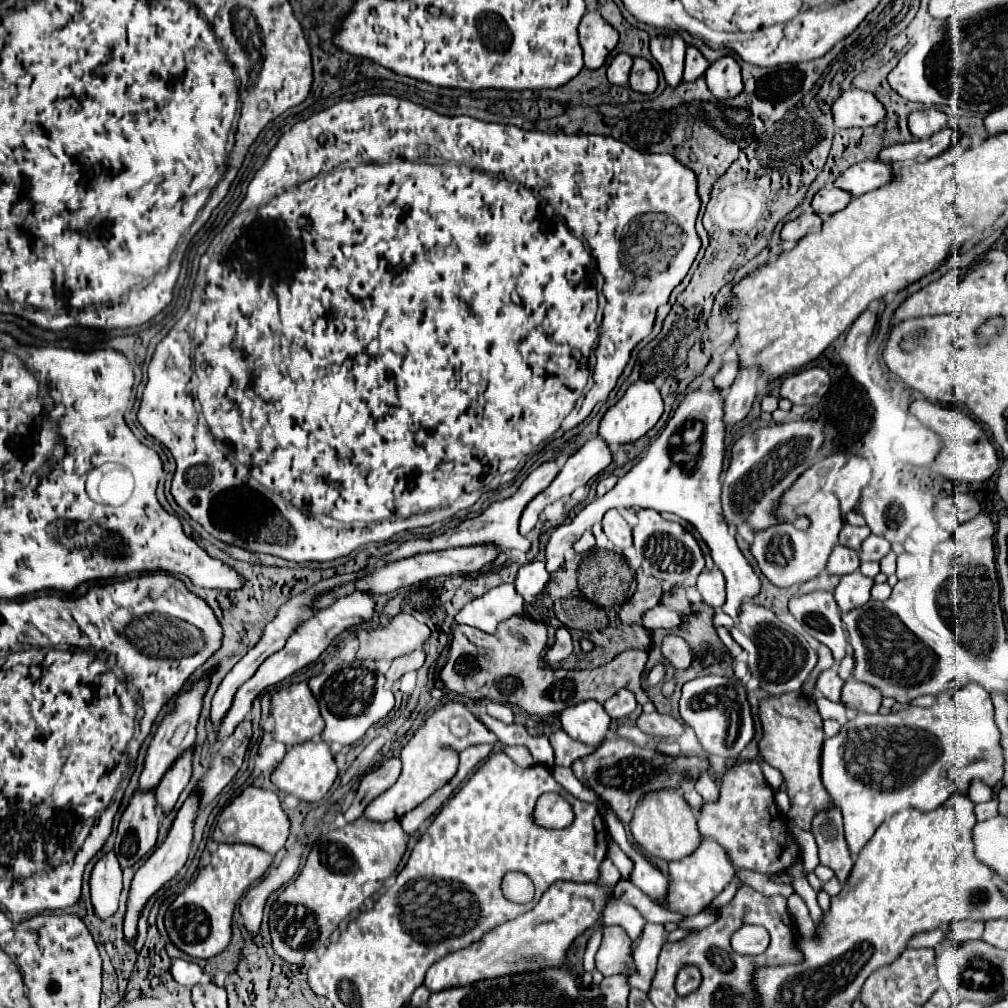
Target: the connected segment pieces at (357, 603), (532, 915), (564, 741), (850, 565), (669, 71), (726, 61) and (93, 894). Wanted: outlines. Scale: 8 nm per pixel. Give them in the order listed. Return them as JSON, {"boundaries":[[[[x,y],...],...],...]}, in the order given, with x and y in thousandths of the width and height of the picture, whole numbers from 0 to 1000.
{"boundaries":[[[[349,587],[349,589],[341,591],[341,593],[335,593],[335,595],[333,595],[331,599],[327,599],[325,603],[315,605],[308,615],[300,617],[300,621],[286,633],[284,641],[282,641],[278,647],[274,647],[274,649],[270,649],[268,653],[264,653],[264,655],[260,657],[260,661],[256,663],[256,667],[254,667],[246,677],[242,677],[242,679],[238,681],[238,685],[236,685],[234,690],[232,690],[230,702],[226,704],[224,712],[220,714],[220,718],[218,718],[218,722],[216,722],[216,732],[214,732],[216,736],[214,736],[212,744],[214,744],[214,742],[218,740],[218,736],[220,736],[224,730],[228,730],[230,724],[234,724],[234,720],[246,710],[252,692],[254,692],[262,683],[280,677],[282,673],[290,671],[290,669],[296,667],[298,663],[302,663],[302,661],[310,659],[312,655],[315,655],[315,651],[327,641],[327,637],[329,637],[337,627],[341,627],[345,621],[353,621],[353,619],[363,617],[363,615],[369,611],[369,605],[371,605],[371,595],[369,595],[367,589]]],[[[601,850],[595,860],[599,860],[599,866],[604,866],[604,880],[598,877],[548,877],[532,901],[486,923],[480,927],[480,931],[476,931],[476,935],[470,935],[468,938],[462,938],[452,946],[444,946],[437,954],[429,956],[421,978],[435,984],[444,978],[462,978],[480,970],[508,964],[530,964],[542,958],[558,958],[563,938],[581,921],[593,915],[607,881],[615,873],[615,866],[605,851]]],[[[554,724],[552,728],[548,728],[546,738],[552,748],[552,760],[567,760],[569,754],[575,754],[575,752],[591,746],[591,742],[587,742],[579,736],[567,734],[560,724]]],[[[829,542],[823,550],[823,556],[821,556],[821,567],[823,569],[831,569],[831,571],[837,571],[837,569],[845,569],[849,567],[853,562],[853,552],[849,546],[841,546],[839,542]]],[[[651,36],[645,40],[645,50],[655,62],[663,85],[673,85],[679,71],[681,42],[675,36]]],[[[716,56],[710,62],[706,62],[698,77],[700,77],[704,91],[714,99],[728,97],[730,93],[736,91],[734,63],[726,56]]],[[[113,845],[103,847],[89,869],[89,891],[97,911],[107,911],[117,903],[121,885],[121,861]]]]}

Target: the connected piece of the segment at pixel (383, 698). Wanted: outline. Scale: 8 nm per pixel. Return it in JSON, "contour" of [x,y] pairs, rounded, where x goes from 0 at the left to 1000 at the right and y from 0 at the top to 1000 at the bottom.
{"contour":[[[351,655],[329,665],[321,663],[315,671],[306,675],[306,681],[315,694],[319,712],[323,716],[319,734],[325,738],[335,736],[339,740],[345,740],[355,736],[369,718],[379,714],[391,702],[391,690],[383,681],[383,673],[375,667],[369,655]]]}

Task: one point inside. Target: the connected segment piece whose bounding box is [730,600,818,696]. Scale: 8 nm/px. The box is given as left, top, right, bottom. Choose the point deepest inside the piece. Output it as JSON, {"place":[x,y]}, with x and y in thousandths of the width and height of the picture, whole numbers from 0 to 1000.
{"place":[775,653]}

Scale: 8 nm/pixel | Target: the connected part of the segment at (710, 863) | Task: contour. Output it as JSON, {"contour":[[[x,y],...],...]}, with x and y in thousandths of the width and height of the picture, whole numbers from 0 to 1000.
{"contour":[[[696,833],[688,847],[677,851],[677,855],[663,855],[663,885],[657,891],[655,899],[663,905],[673,905],[679,911],[690,909],[692,905],[700,903],[702,897],[728,873],[728,859],[722,853],[718,841],[712,835]]]}

